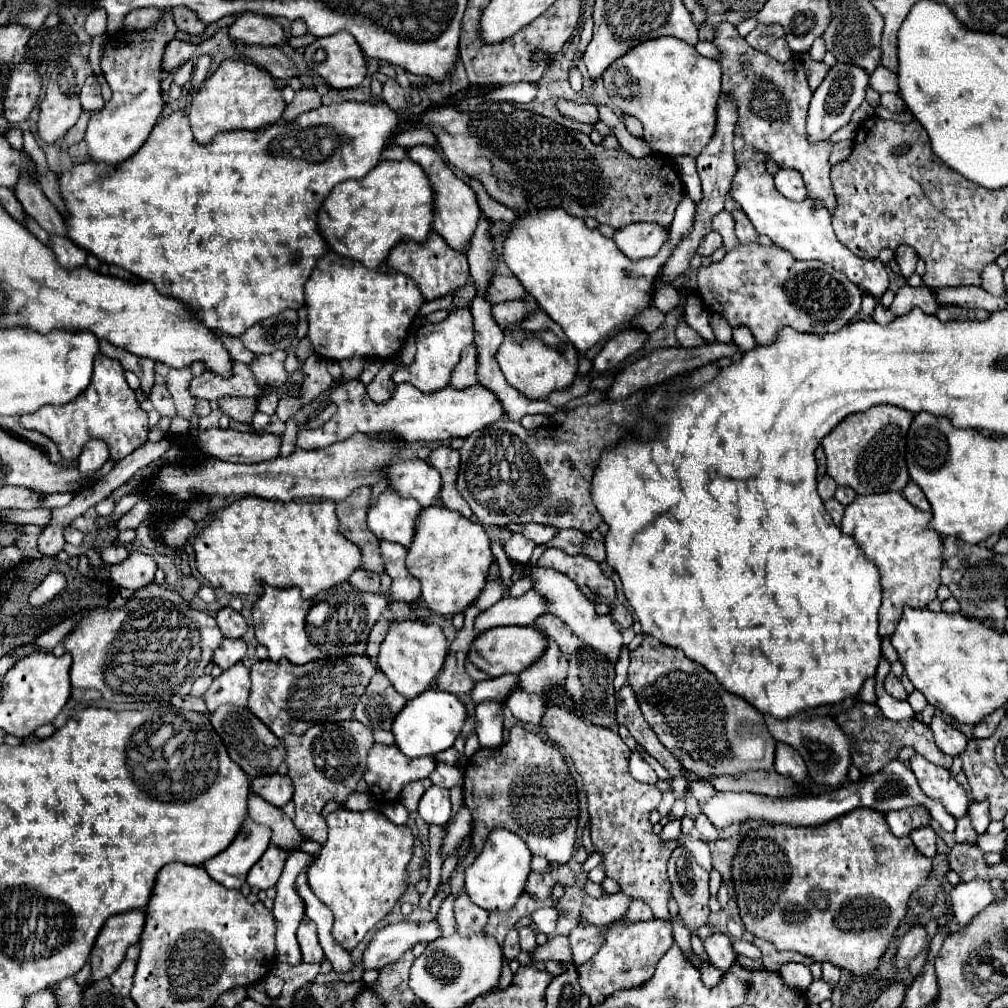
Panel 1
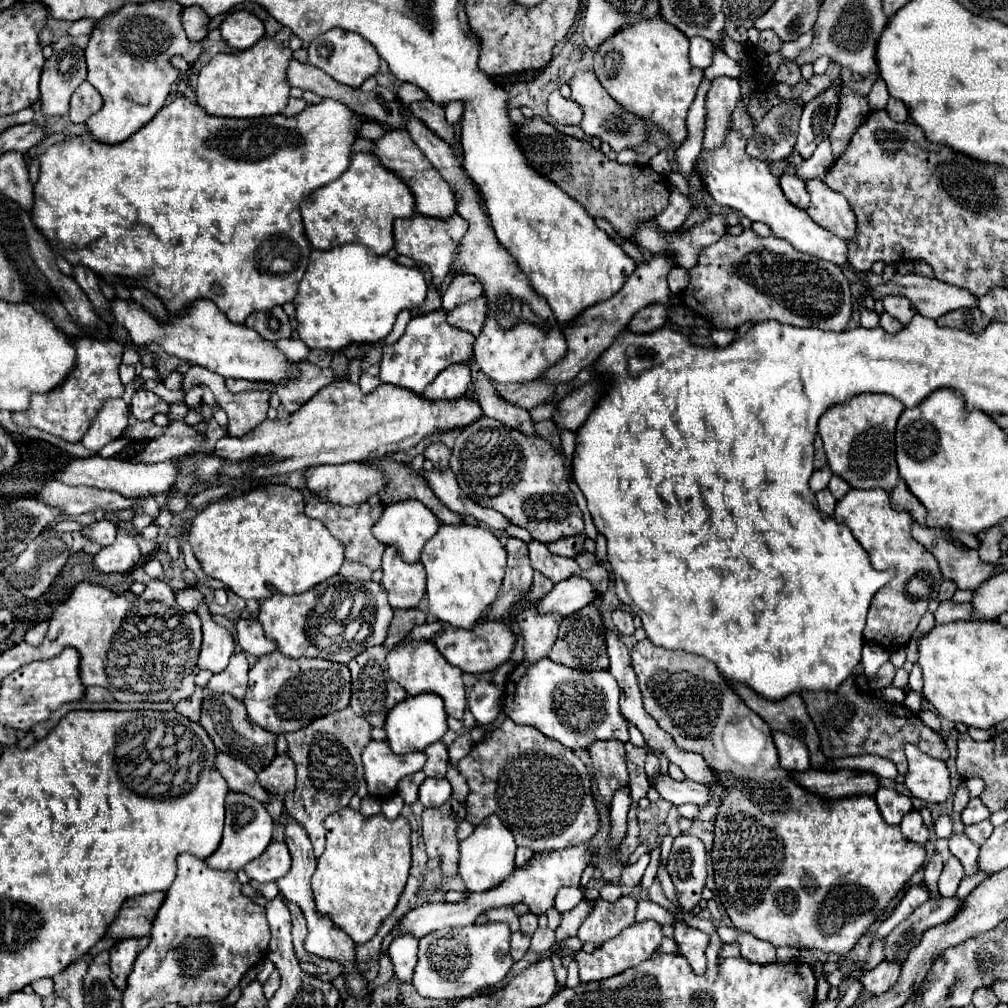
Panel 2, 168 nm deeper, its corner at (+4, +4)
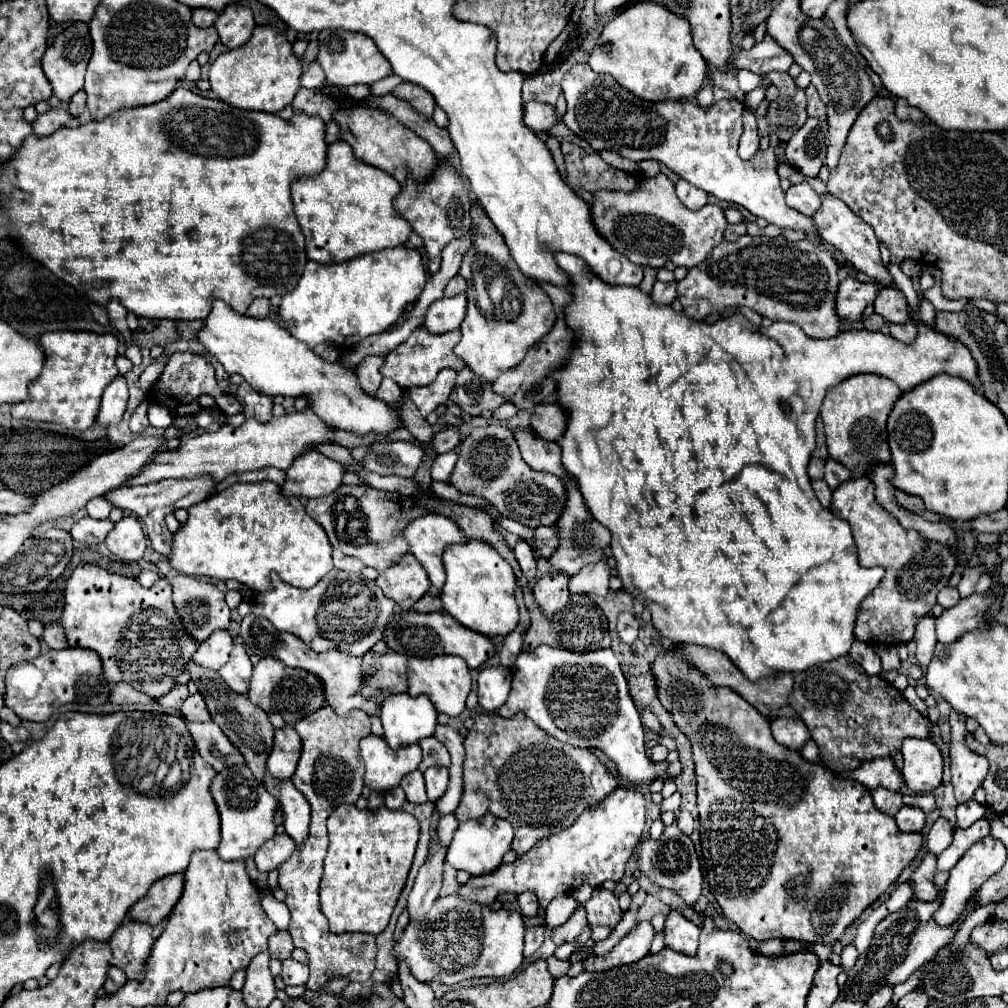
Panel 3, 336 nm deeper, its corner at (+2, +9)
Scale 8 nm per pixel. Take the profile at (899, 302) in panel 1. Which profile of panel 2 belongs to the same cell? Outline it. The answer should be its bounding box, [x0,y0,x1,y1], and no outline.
[883,296,917,324]

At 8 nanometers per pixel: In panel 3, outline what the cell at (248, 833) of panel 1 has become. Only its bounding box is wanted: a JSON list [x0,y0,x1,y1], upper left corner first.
[209,765,279,861]

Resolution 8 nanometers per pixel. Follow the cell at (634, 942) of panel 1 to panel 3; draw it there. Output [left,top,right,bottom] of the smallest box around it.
[585,921,653,971]

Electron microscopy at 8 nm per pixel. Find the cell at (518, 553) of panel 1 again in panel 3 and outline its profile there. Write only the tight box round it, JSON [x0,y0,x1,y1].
[513,539,537,581]

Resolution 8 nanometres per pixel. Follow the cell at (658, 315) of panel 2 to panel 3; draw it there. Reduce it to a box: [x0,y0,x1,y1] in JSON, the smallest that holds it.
[651,281,677,305]

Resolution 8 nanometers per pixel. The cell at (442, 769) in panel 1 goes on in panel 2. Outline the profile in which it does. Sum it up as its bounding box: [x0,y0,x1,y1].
[423,742,449,778]

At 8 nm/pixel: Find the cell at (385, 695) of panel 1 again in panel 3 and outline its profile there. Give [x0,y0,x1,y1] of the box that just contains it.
[363,651,407,695]

